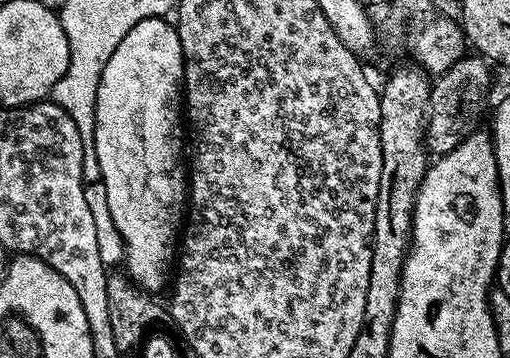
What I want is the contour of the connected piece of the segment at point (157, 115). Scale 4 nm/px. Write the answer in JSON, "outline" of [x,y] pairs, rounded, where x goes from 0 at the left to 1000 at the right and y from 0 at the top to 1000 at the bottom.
{"outline":[[[318,45],[284,50],[237,106],[237,120],[229,126],[229,140],[214,151],[214,173],[206,173],[198,229],[190,240],[190,296],[186,299],[186,408],[184,425],[190,430],[196,506],[202,508],[208,531],[208,564],[214,575],[214,592],[227,634],[233,662],[241,679],[241,698],[249,704],[247,763],[255,779],[282,813],[304,821],[304,813],[316,807],[325,782],[331,749],[339,743],[339,723],[345,718],[351,687],[351,668],[363,615],[363,584],[367,575],[367,550],[371,531],[367,522],[367,492],[353,469],[355,464],[355,413],[361,416],[355,397],[355,352],[359,355],[359,277],[363,268],[363,237],[359,232],[359,142],[355,140],[355,106],[351,103],[349,75],[341,64],[325,67],[329,59]]]}

